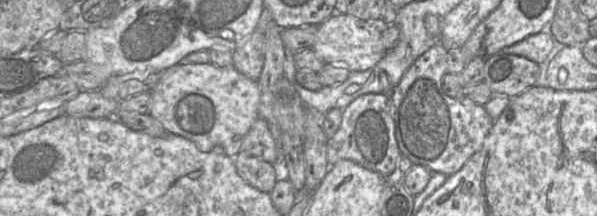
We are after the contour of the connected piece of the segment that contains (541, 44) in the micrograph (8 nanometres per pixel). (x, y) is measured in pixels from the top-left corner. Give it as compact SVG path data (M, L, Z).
M546 26L541 32L503 48L497 55L518 55L539 64L547 58L555 45L556 41Z

